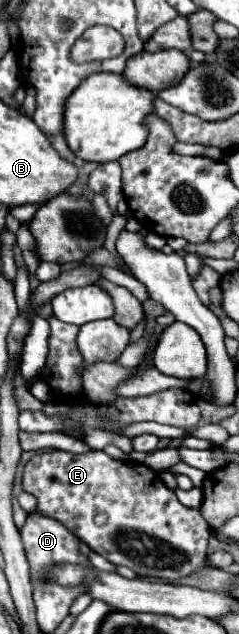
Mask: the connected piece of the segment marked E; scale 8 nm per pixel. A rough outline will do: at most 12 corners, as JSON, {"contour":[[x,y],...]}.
{"contour":[[53,449],[35,513],[113,565],[179,579],[211,527],[143,463]]}

